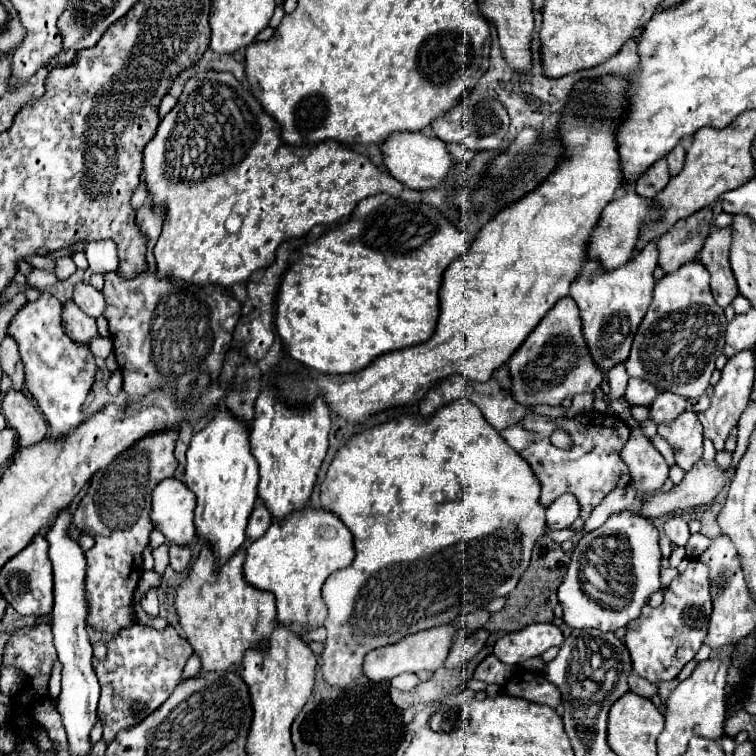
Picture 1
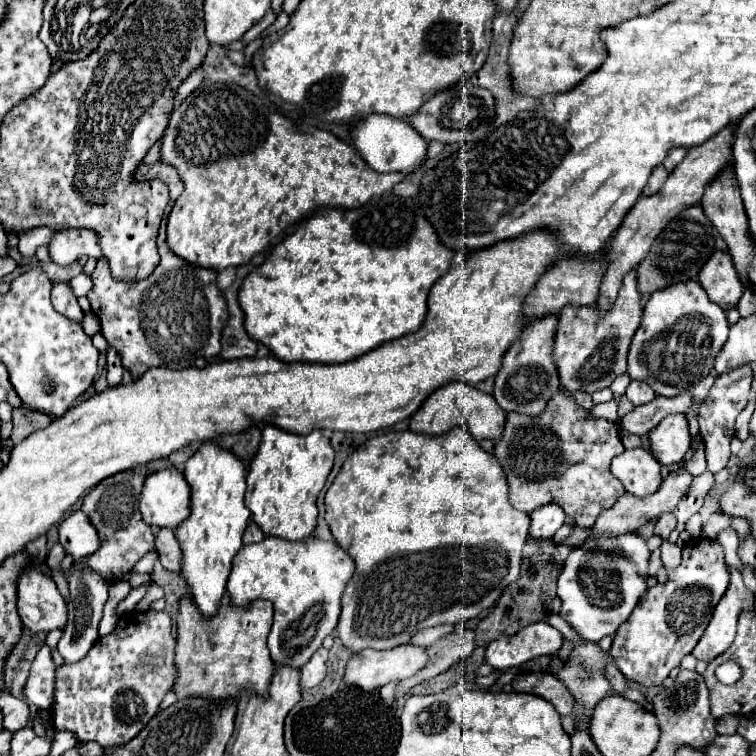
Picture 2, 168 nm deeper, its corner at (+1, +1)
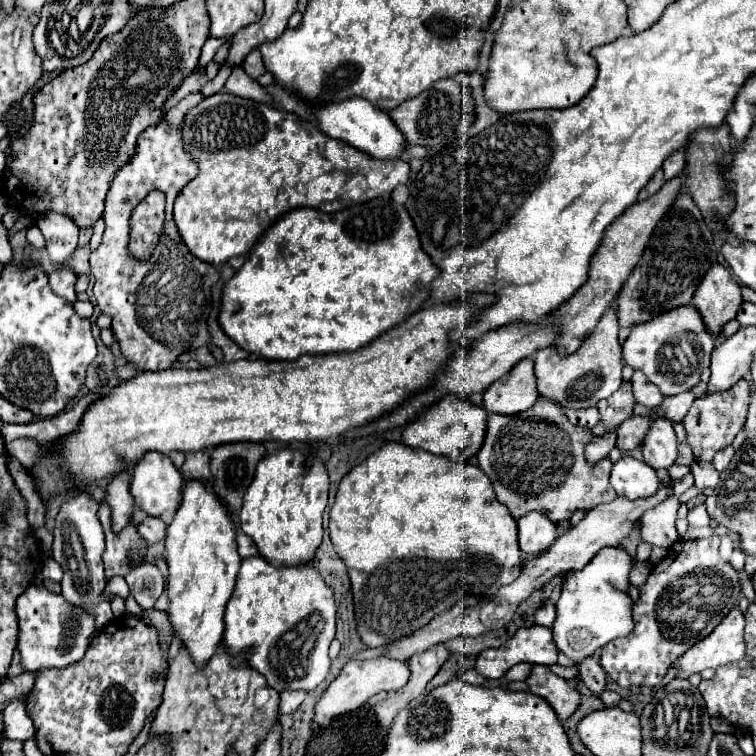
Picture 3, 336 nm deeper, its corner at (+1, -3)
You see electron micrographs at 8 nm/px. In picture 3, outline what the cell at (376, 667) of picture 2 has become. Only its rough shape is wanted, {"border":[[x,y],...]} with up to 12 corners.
{"border":[[348,661],[316,703],[314,721],[364,705],[410,679],[408,661]]}

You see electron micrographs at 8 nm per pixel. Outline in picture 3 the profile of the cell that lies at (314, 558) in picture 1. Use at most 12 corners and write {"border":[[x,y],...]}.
{"border":[[242,559],[224,645],[270,687],[330,669],[334,591],[312,565]]}

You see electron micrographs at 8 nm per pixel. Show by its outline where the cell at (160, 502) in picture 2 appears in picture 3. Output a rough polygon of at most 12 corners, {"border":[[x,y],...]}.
{"border":[[168,455],[136,463],[130,493],[150,515],[176,511],[182,473]]}

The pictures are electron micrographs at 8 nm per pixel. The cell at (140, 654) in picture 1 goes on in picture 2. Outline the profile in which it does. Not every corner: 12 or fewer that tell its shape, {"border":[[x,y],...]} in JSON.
{"border":[[166,611],[56,669],[54,729],[134,739],[176,677]]}

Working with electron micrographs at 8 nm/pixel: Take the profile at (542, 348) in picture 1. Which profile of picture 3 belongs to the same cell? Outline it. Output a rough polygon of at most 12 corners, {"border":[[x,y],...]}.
{"border":[[534,359],[484,391],[488,413],[516,415],[538,401]]}

